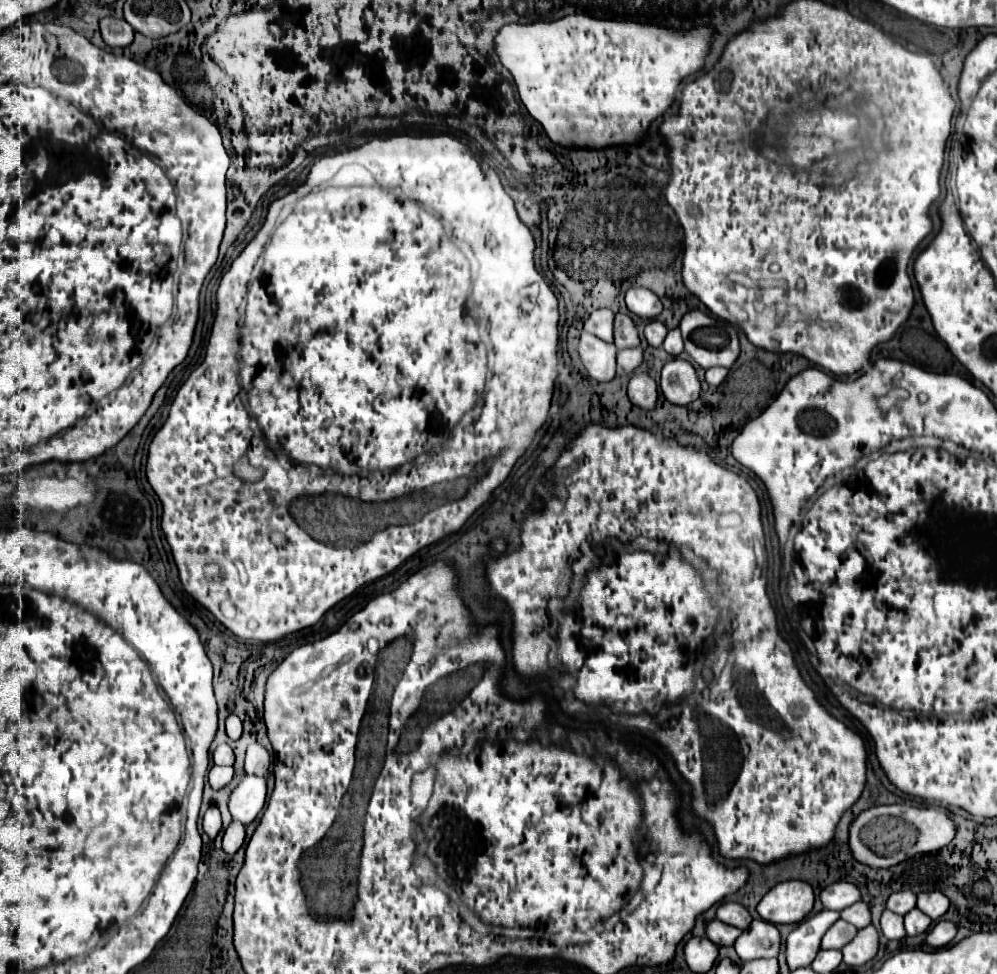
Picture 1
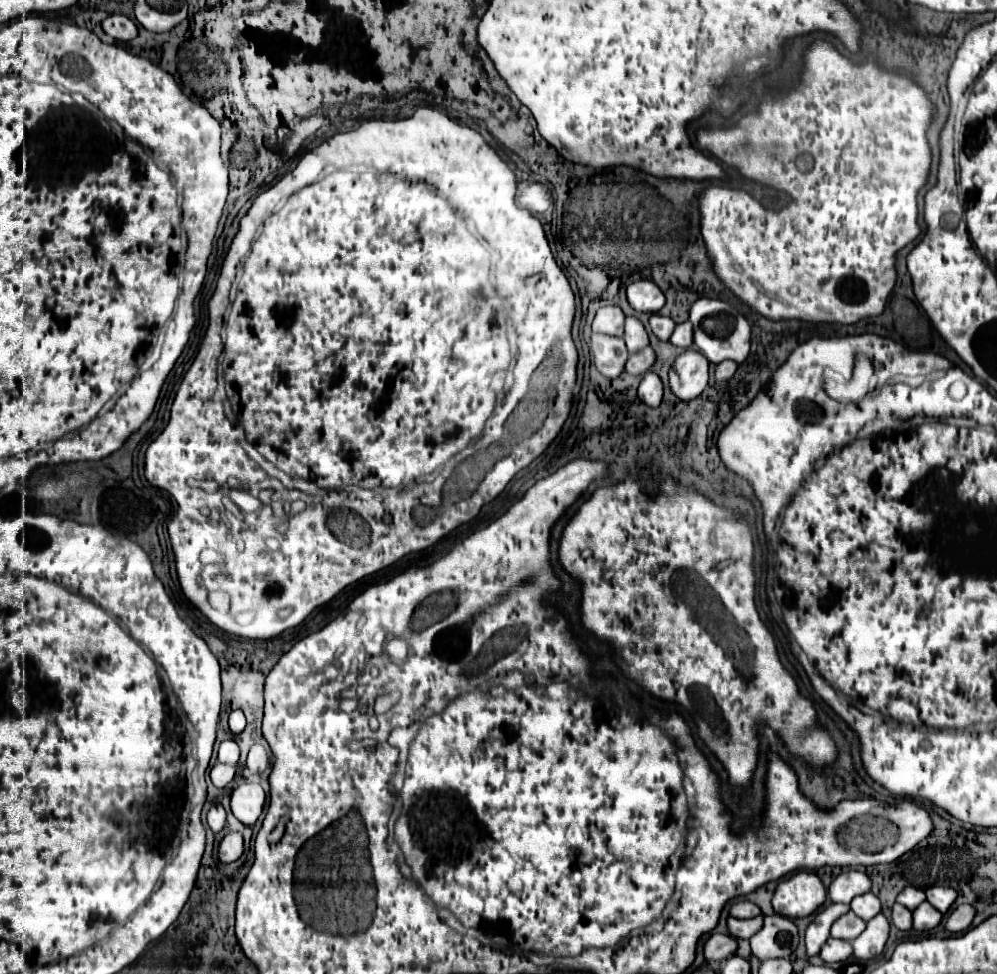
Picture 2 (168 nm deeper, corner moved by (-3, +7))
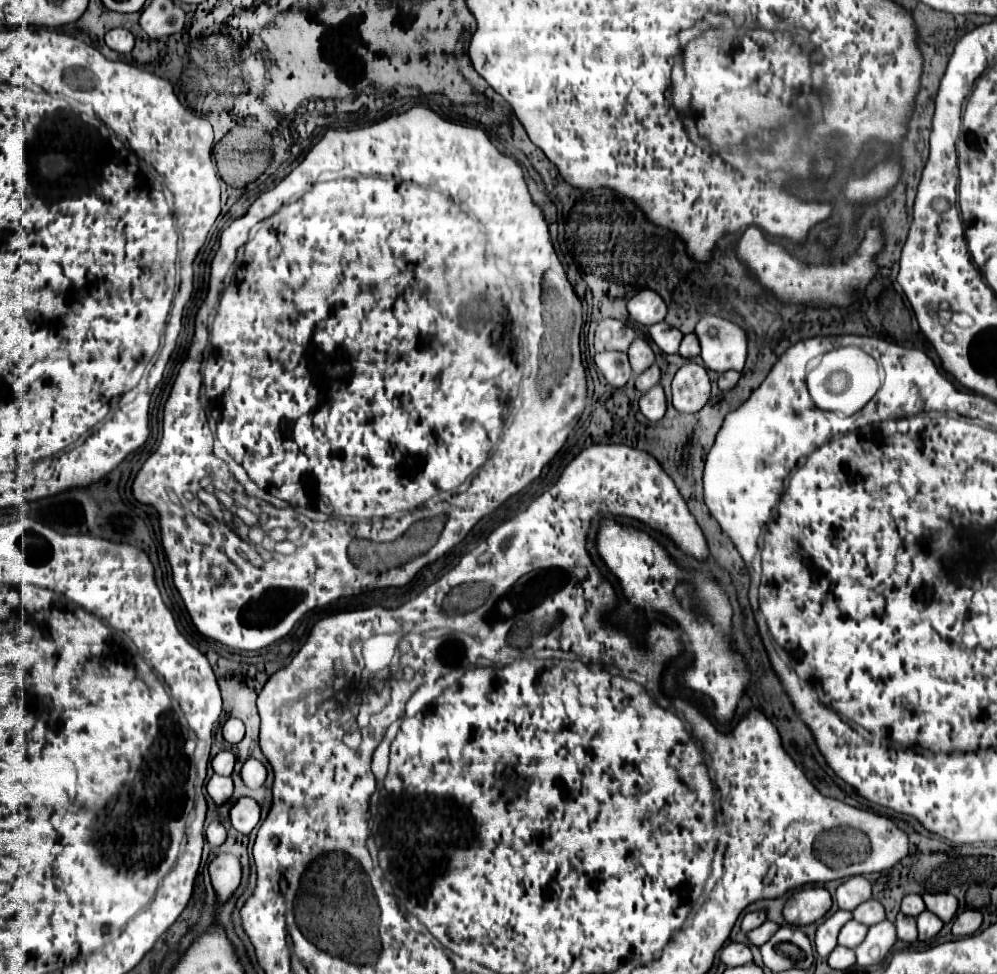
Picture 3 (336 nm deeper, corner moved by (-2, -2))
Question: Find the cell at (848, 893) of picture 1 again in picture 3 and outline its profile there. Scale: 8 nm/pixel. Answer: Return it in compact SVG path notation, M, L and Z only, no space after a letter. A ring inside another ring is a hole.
M853 876L835 890L835 900L841 910L855 910L871 898L871 884L863 876Z

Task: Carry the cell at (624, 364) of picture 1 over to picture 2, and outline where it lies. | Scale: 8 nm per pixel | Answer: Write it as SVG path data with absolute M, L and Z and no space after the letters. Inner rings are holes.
M646 347L640 353L630 355L630 359L626 363L626 371L630 375L644 375L646 371L650 371L650 367L654 365L654 361L656 361L656 355L654 355L652 347Z

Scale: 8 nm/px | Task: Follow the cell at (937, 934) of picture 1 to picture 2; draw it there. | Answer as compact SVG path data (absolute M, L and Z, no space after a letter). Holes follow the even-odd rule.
M960 905L950 913L950 917L946 921L946 929L952 933L960 933L970 927L974 915L976 915L976 909L972 905Z

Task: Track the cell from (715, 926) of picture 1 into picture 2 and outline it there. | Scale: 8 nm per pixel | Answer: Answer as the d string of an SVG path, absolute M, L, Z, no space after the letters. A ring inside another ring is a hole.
M764 915L752 917L752 919L736 919L736 917L728 917L728 929L730 935L738 937L738 939L750 939L752 935L756 935L764 925Z

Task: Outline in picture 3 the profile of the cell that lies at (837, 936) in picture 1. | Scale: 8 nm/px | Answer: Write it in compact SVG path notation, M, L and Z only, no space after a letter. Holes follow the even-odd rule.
M849 920L839 932L839 944L845 948L855 948L863 942L865 934L867 934L867 926L863 926L855 920Z

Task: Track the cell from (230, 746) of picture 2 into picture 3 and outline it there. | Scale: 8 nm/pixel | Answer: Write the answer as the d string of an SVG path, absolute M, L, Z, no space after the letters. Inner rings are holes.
M229 750L219 752L219 754L211 760L211 766L213 766L213 770L215 770L217 774L221 774L221 776L231 776L233 766L235 766L235 756L233 756L233 752L229 752Z

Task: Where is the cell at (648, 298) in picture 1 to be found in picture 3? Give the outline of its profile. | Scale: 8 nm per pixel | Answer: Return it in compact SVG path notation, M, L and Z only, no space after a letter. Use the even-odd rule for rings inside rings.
M639 290L635 296L629 298L627 302L627 310L631 314L631 318L643 326L651 326L657 324L665 318L667 314L667 306L663 302L663 298L655 292L655 290Z

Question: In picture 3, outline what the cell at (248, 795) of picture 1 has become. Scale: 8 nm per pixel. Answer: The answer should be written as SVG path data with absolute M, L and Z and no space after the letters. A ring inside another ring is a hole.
M239 798L231 808L231 824L237 832L249 834L261 816L261 806L253 798Z

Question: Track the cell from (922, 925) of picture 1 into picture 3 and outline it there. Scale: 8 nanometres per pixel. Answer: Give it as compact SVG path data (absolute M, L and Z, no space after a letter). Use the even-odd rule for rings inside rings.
M925 910L923 914L917 916L917 928L919 928L919 940L929 940L943 928L943 922L933 912Z

